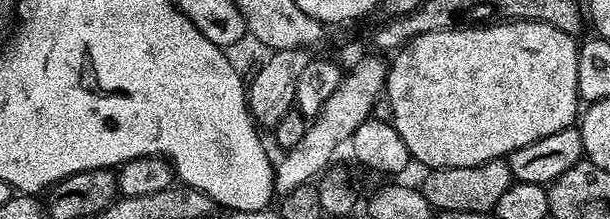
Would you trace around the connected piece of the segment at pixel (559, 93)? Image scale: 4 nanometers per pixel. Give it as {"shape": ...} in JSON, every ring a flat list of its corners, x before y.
{"shape":[[501,20,498,26,473,26,470,30,454,28,440,30,439,32,427,32,418,38,410,38,406,46,401,47,392,55,387,66,384,97,389,97,389,110,393,127,403,136,403,144,407,144,409,157,414,163,422,162,426,168,471,168,472,165,483,164,485,161,505,158,515,148,523,148,523,144,535,144,535,140,543,140,543,136,551,136,560,130,570,129,578,121,579,95,577,92,577,51,579,42,574,35,563,32,551,24,542,22,526,22,524,20]]}

